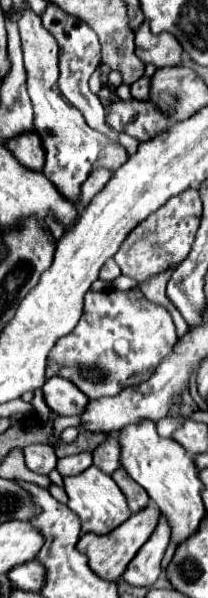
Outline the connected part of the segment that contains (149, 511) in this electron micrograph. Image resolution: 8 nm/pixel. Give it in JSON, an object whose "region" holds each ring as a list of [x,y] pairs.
{"region":[[[149,503],[145,509],[141,509],[139,513],[133,513],[123,525],[119,525],[115,531],[107,533],[107,535],[95,535],[95,533],[85,533],[79,543],[77,549],[81,553],[87,555],[89,559],[89,567],[93,569],[93,573],[97,573],[99,577],[103,577],[105,581],[117,581],[123,571],[127,569],[129,561],[137,555],[137,551],[145,545],[145,541],[149,539],[149,535],[153,533],[153,529],[157,527],[161,517],[161,511],[157,509],[157,505]]]}

